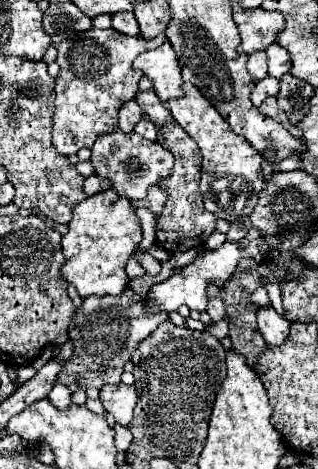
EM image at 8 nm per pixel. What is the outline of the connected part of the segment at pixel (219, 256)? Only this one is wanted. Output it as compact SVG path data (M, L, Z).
M258 238L254 242L250 242L244 250L238 248L238 244L230 244L230 242L224 242L218 250L204 250L196 262L192 262L190 266L184 266L180 274L176 276L170 276L166 282L162 284L154 284L150 290L148 290L148 300L144 302L144 308L148 314L158 314L158 312L172 312L172 310L178 310L178 306L186 304L190 310L206 310L206 302L208 302L208 296L206 296L206 284L210 280L214 280L218 286L230 278L230 274L234 272L236 264L240 258L254 258L258 262L264 260L264 250L268 250L268 246L272 246L272 242L264 242L264 238Z

